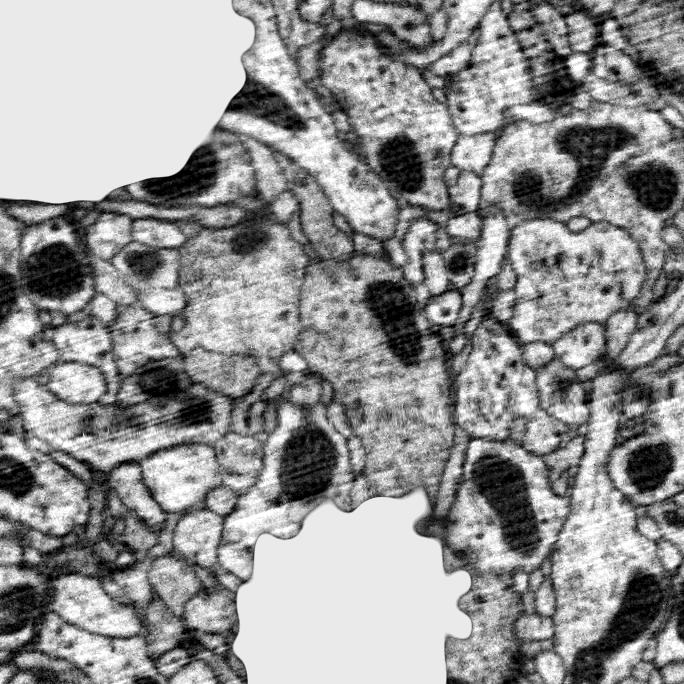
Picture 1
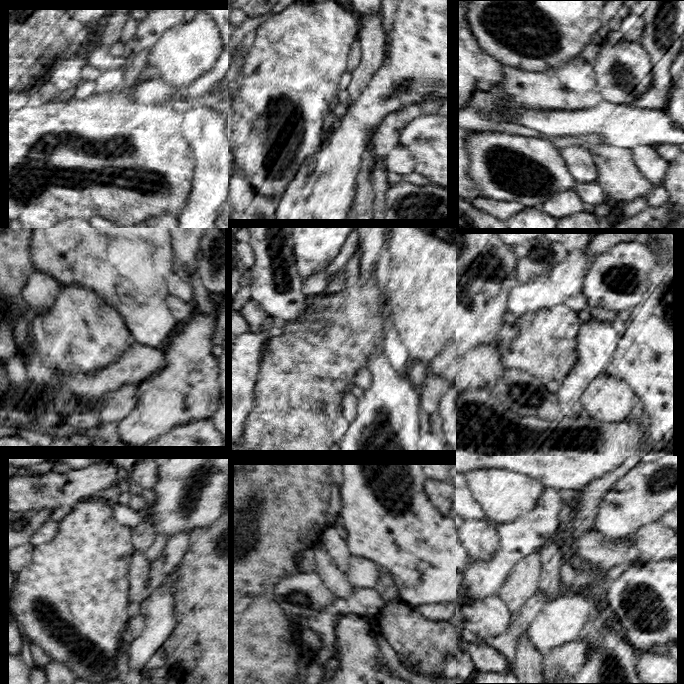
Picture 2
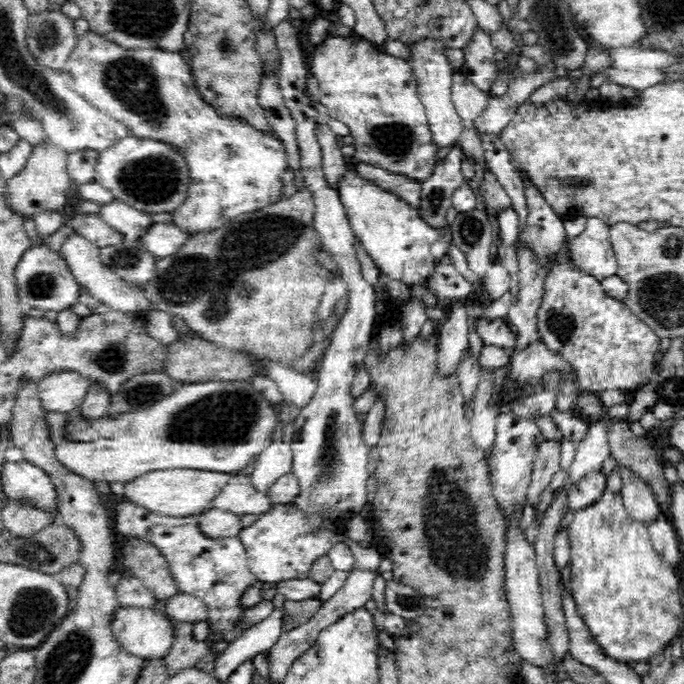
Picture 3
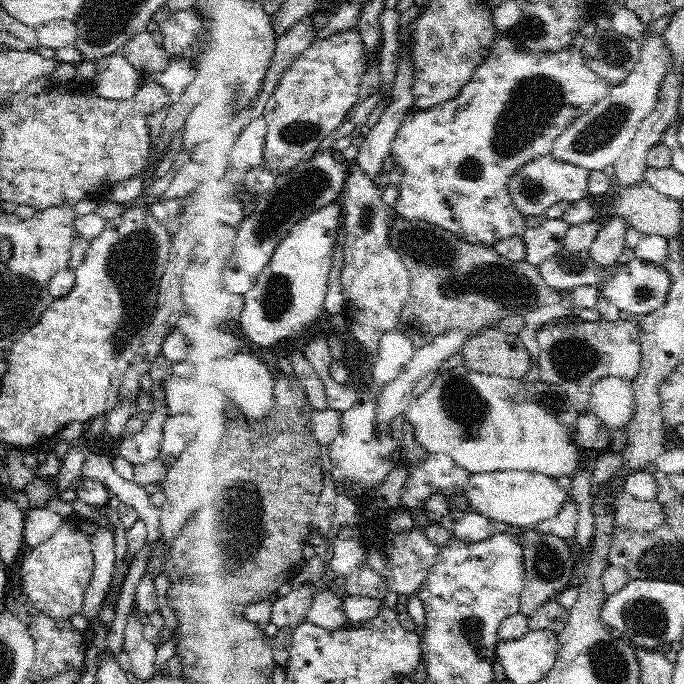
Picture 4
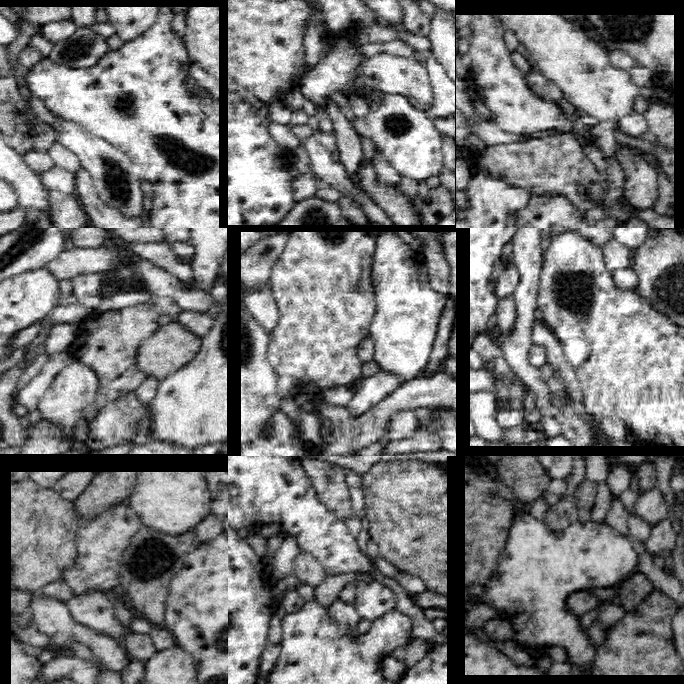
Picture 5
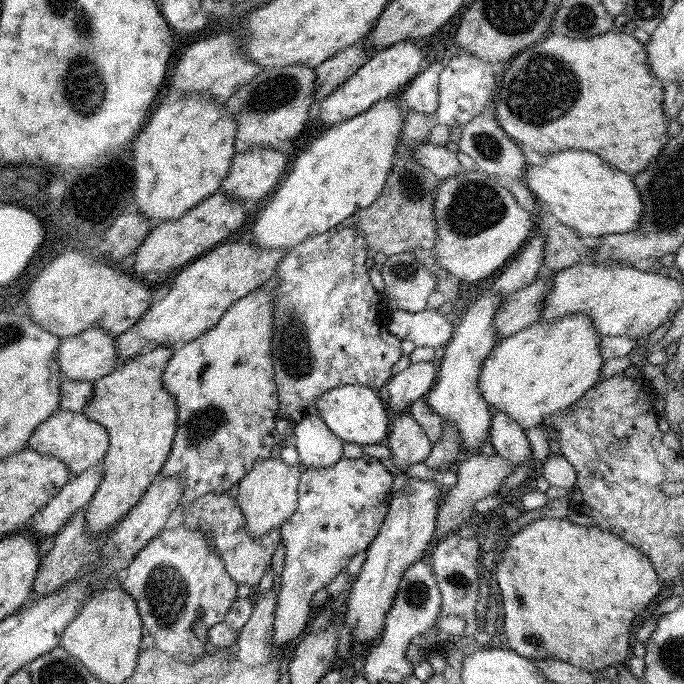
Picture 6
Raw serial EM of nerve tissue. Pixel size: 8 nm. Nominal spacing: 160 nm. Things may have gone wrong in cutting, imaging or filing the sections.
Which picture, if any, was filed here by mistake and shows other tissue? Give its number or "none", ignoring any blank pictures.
6

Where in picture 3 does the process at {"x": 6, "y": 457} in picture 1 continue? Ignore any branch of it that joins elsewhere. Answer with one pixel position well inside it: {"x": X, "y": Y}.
{"x": 21, "y": 480}

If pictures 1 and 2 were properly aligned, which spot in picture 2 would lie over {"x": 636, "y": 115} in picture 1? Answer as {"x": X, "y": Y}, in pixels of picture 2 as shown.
{"x": 54, "y": 123}

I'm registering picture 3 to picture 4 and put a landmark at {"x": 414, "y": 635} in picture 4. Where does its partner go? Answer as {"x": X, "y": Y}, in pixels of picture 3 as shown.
{"x": 272, "y": 612}

